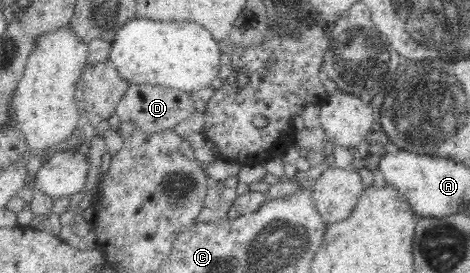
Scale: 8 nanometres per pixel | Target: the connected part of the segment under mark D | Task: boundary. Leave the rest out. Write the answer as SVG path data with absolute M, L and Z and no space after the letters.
M131 84L116 110L122 120L130 120L143 132L172 131L173 127L177 127L177 123L182 122L185 117L189 117L189 113L194 113L195 97L196 95L182 90Z

